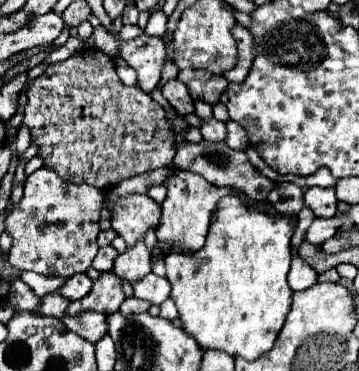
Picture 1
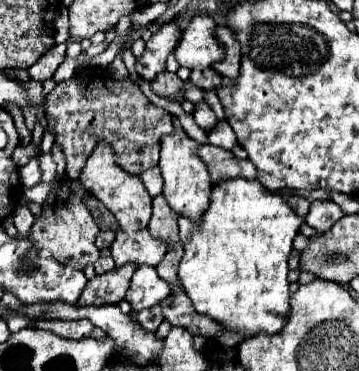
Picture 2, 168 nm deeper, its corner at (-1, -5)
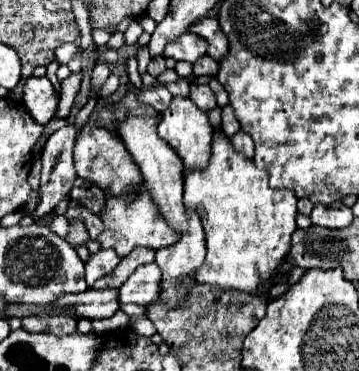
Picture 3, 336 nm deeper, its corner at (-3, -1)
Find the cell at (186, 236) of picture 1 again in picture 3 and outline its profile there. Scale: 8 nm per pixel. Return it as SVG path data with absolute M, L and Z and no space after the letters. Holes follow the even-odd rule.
M174 97L172 105L162 113L162 121L158 125L158 135L164 139L182 159L184 171L194 171L194 169L204 169L208 167L210 155L212 155L212 127L208 123L208 117L204 111L200 111L190 99L184 97Z

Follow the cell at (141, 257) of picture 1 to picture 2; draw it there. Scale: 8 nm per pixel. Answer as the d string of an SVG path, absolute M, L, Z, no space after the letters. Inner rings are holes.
M118 229L116 239L110 245L110 253L116 261L116 267L122 267L124 263L156 267L166 255L166 243L162 239L152 237L148 229L138 231L134 239L130 239Z

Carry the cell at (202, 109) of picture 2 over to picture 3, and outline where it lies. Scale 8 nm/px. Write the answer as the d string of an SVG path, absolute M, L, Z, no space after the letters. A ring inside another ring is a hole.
M190 85L190 99L200 111L210 111L216 107L216 97L208 85Z

